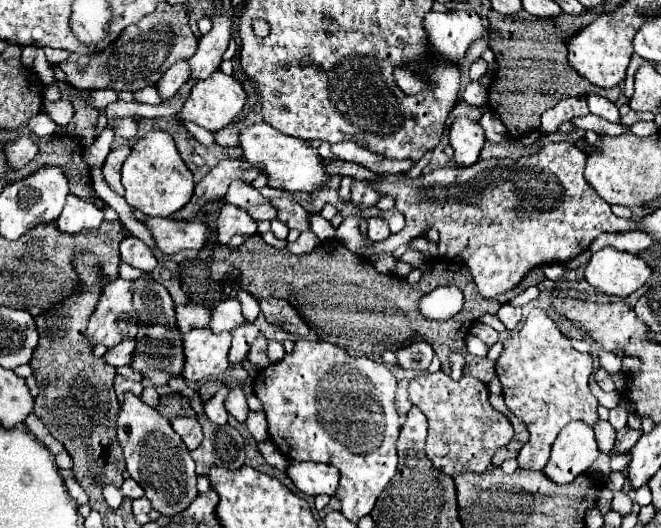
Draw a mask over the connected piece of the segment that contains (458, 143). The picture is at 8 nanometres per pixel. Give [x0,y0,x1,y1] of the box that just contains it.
[450,116,484,166]

